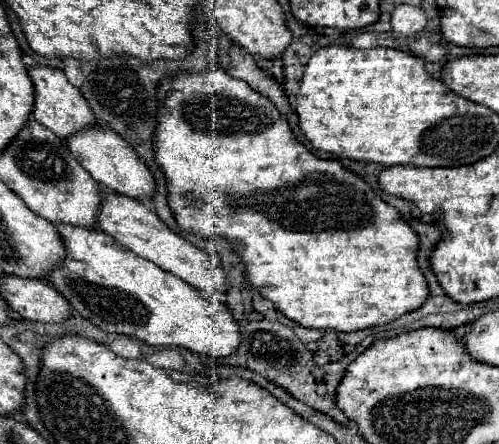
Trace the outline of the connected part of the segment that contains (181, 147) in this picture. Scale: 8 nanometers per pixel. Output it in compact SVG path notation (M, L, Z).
M210 71L210 73L200 73L200 75L180 75L180 79L172 79L172 83L164 83L160 87L164 107L160 107L160 127L156 127L156 161L164 169L166 181L168 181L168 201L170 209L176 217L176 222L186 231L194 231L196 235L202 237L224 237L230 239L244 265L246 265L246 277L256 287L256 291L262 293L262 297L270 299L278 311L282 311L288 319L300 323L302 327L310 329L334 329L334 331L358 331L358 329L372 329L378 325L386 325L414 309L420 309L430 291L428 283L418 267L418 247L420 247L420 237L416 231L408 225L406 219L388 205L362 177L346 169L340 161L336 159L320 159L312 155L292 133L292 127L282 115L276 105L266 99L264 95L256 93L248 83L230 77L226 71Z

